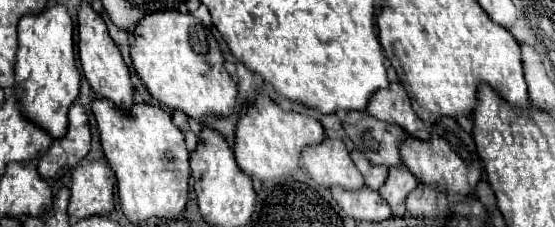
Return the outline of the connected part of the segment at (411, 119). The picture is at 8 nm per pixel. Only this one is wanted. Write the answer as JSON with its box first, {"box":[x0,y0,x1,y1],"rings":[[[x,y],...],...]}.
{"box":[367,81,429,139],"rings":[[[393,81],[387,91],[377,91],[375,95],[371,95],[367,113],[377,117],[379,121],[401,125],[405,133],[413,137],[429,139],[429,127],[413,111],[411,99],[399,81]]]}

